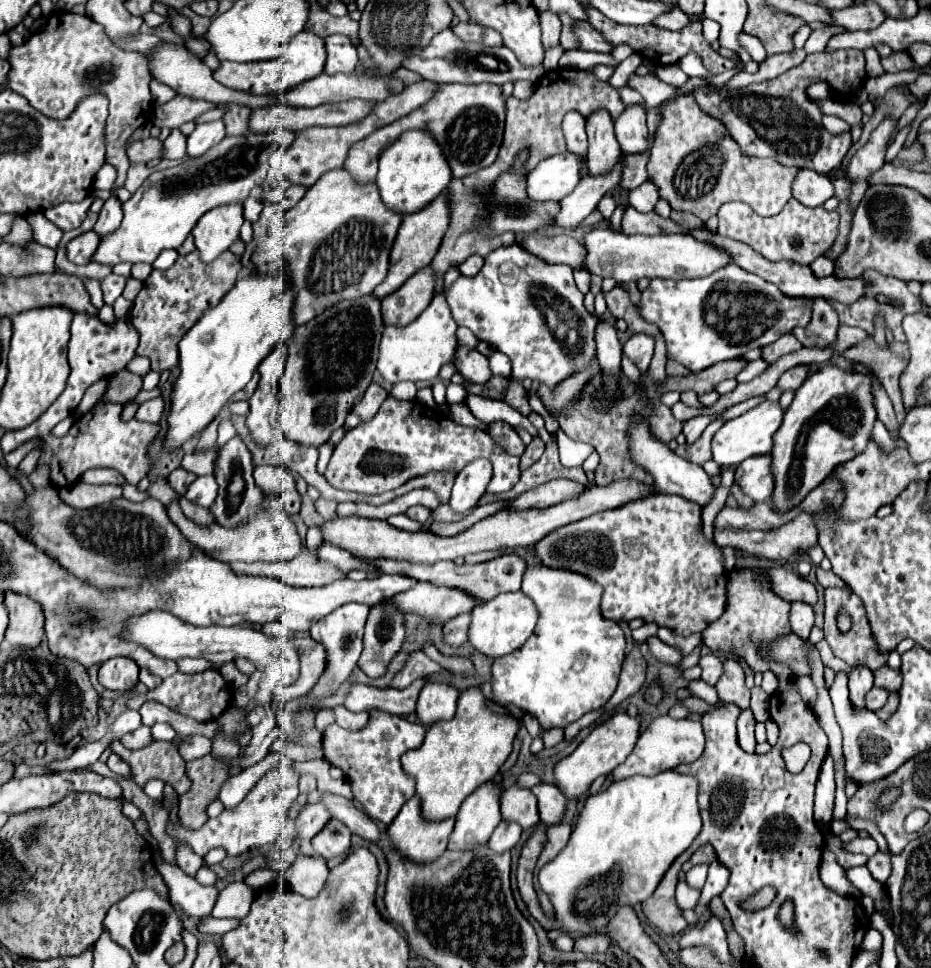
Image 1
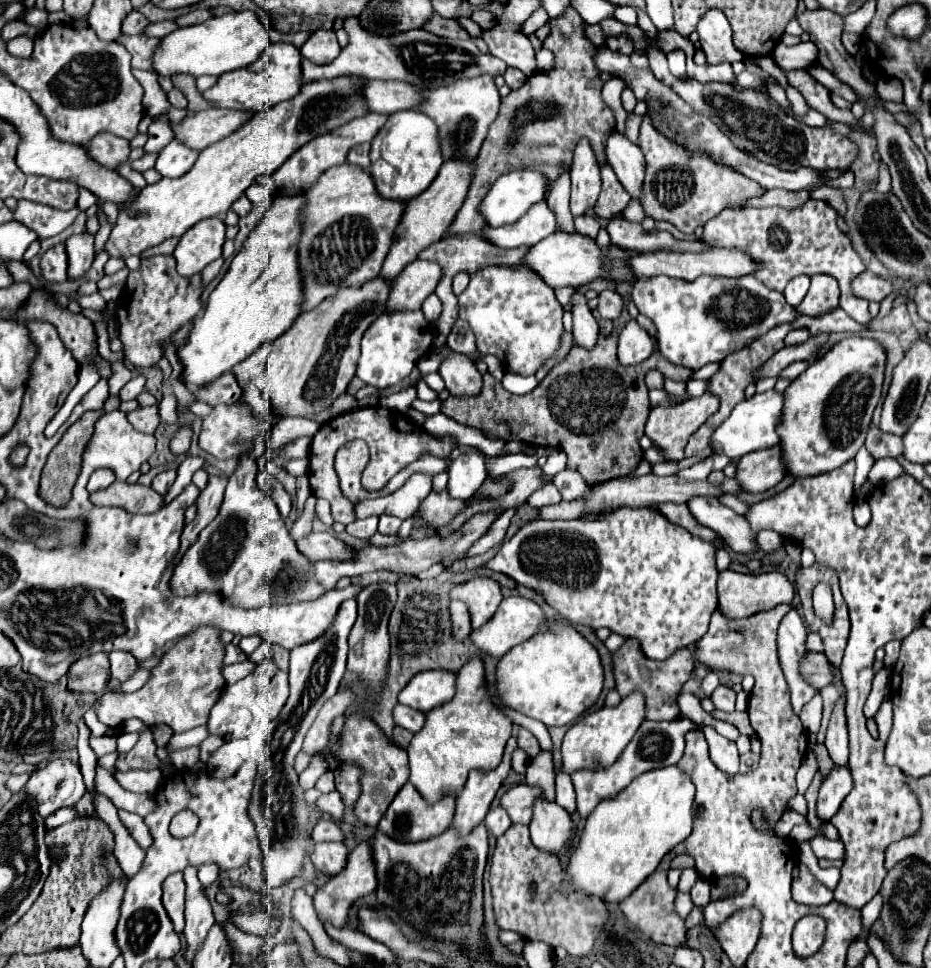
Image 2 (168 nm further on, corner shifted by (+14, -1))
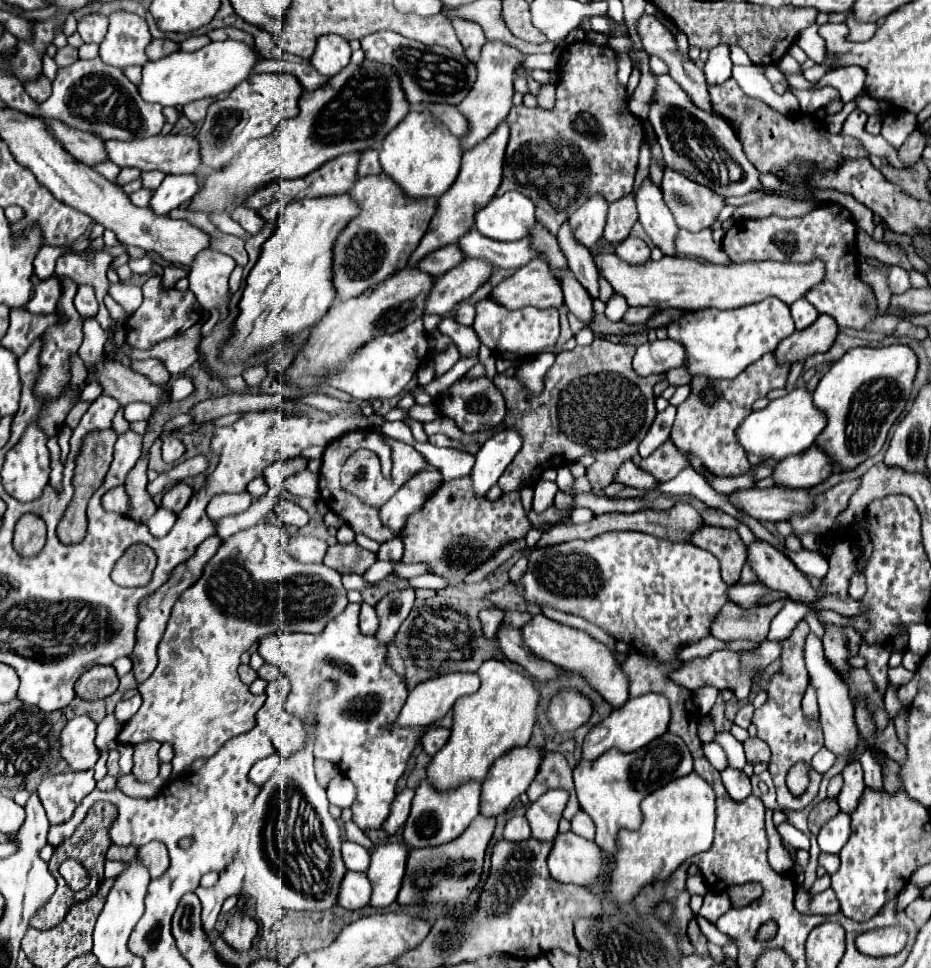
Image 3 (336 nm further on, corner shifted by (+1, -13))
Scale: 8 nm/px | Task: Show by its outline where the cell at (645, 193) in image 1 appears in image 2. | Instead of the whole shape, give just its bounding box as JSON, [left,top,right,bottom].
[622,200,644,222]

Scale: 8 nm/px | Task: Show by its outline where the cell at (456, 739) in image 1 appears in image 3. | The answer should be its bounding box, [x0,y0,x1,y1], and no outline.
[427,660,539,790]

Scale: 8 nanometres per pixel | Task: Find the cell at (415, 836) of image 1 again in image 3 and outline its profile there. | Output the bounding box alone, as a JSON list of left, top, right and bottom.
[403,780,481,848]

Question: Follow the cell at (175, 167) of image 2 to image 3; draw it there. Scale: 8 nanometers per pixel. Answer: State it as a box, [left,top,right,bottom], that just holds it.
[149,174,199,216]

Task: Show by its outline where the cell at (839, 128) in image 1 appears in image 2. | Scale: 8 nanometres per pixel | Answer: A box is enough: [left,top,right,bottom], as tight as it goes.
[786,86,810,116]

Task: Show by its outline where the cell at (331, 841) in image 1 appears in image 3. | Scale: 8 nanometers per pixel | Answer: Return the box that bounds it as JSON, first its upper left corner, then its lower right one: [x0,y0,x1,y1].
[339,872,371,910]

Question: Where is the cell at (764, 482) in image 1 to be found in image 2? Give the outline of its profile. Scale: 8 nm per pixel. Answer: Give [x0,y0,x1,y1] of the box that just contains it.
[736,446,786,492]

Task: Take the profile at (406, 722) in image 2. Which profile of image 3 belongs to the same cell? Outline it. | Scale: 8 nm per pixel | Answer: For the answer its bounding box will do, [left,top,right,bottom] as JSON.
[421,728,449,756]

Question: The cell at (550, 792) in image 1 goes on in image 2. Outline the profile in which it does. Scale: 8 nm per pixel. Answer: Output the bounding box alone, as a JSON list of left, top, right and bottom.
[530,798,572,854]

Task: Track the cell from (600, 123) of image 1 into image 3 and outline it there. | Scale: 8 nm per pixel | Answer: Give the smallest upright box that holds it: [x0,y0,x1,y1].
[569,196,607,248]

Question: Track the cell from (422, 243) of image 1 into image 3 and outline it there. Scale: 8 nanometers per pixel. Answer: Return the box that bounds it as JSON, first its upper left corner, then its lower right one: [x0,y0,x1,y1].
[409,122,509,266]

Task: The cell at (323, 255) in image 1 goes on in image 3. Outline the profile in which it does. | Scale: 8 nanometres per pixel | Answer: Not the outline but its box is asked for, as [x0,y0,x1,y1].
[333,174,437,300]

